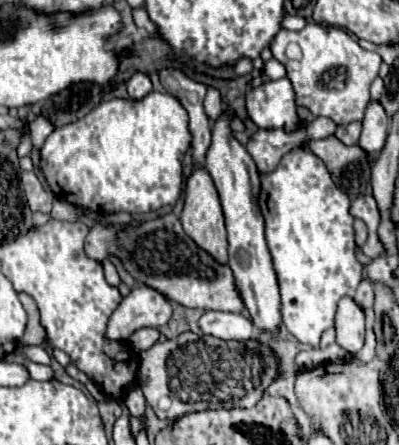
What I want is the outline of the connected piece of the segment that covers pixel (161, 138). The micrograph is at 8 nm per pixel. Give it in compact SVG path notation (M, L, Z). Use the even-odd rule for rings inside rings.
M150 92L142 100L112 98L92 108L78 122L54 128L40 150L40 170L52 192L70 204L90 208L98 214L142 214L176 204L182 188L182 158L190 142L188 114L176 96L168 92Z

